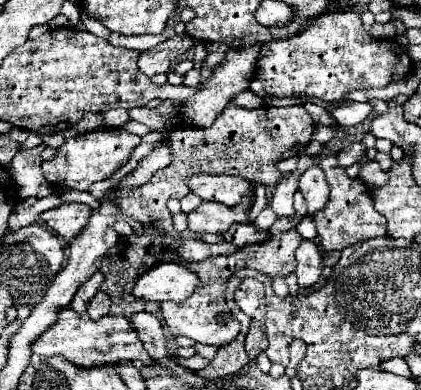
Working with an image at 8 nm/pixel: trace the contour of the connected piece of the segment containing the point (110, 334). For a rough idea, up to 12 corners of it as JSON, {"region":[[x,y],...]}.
{"region":[[62,309],[34,343],[78,367],[150,363],[126,317]]}

